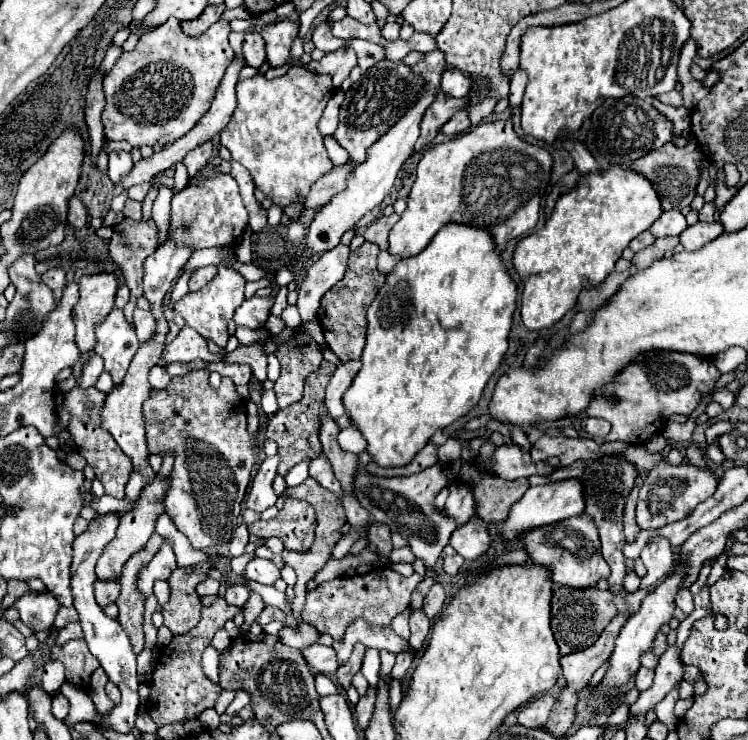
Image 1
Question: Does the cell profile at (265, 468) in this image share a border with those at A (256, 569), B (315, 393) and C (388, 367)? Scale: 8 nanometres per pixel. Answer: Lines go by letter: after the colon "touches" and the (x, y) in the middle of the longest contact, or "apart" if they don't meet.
A: apart
B: touches (279, 462)
C: apart

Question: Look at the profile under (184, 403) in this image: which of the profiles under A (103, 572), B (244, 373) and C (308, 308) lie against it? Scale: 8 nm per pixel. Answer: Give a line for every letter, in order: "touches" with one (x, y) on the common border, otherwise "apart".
A: touches (166, 494)
B: touches (231, 380)
C: apart

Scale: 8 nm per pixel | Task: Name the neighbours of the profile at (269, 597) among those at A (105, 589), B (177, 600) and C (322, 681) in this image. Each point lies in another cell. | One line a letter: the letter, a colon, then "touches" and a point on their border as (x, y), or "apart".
A: apart
B: apart
C: apart

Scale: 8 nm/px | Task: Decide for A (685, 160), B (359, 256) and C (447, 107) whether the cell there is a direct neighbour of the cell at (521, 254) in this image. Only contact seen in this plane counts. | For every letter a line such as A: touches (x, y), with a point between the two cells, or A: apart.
A: touches (649, 183)
B: apart
C: apart

